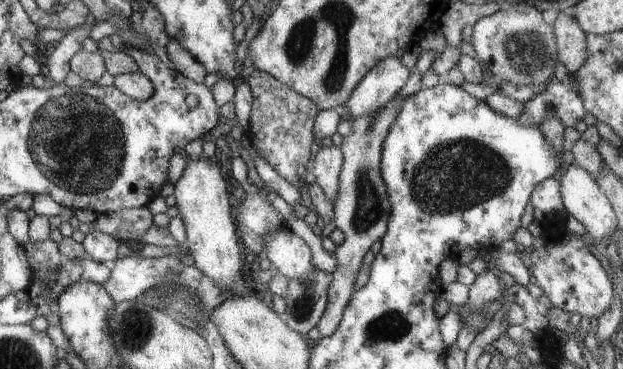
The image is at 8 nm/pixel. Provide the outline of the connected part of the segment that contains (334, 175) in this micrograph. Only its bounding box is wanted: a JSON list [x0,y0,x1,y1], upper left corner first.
[314,145,343,206]

